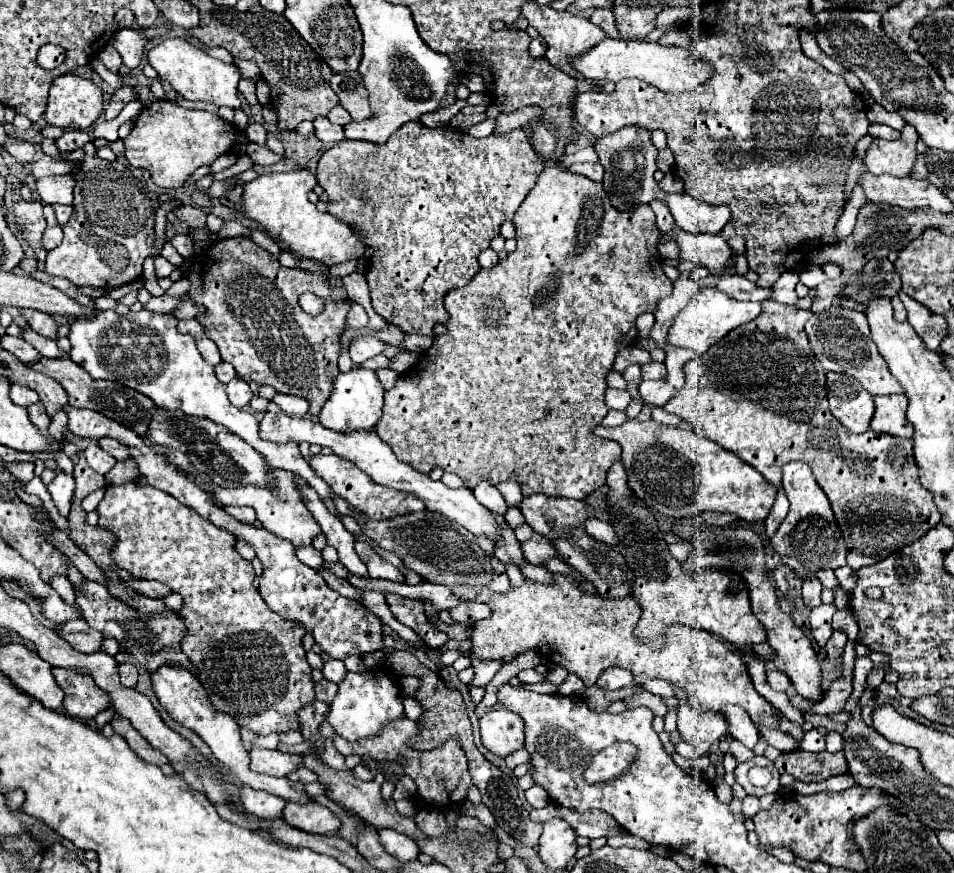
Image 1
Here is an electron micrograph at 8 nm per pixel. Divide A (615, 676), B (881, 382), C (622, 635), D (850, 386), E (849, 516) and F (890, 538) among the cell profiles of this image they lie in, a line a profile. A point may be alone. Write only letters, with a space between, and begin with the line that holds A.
A
B
C
D
E F

